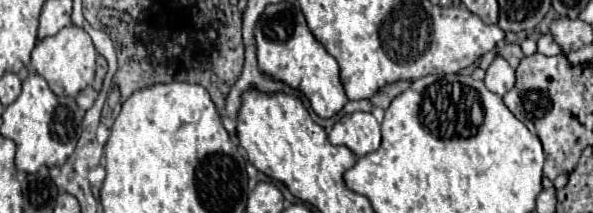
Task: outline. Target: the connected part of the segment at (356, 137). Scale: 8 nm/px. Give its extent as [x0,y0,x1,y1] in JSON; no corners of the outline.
[328,112,380,156]

